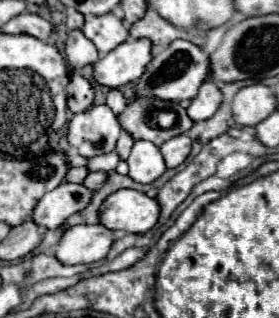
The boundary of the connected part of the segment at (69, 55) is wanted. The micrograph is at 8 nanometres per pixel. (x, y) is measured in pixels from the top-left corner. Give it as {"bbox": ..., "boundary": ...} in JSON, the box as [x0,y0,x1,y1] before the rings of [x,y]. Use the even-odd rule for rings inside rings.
{"bbox":[66,31,98,69],"boundary":[[[70,31],[68,39],[66,39],[66,59],[74,69],[80,69],[84,65],[96,63],[98,51],[92,45],[92,41],[88,41],[84,37],[82,31]]]}

